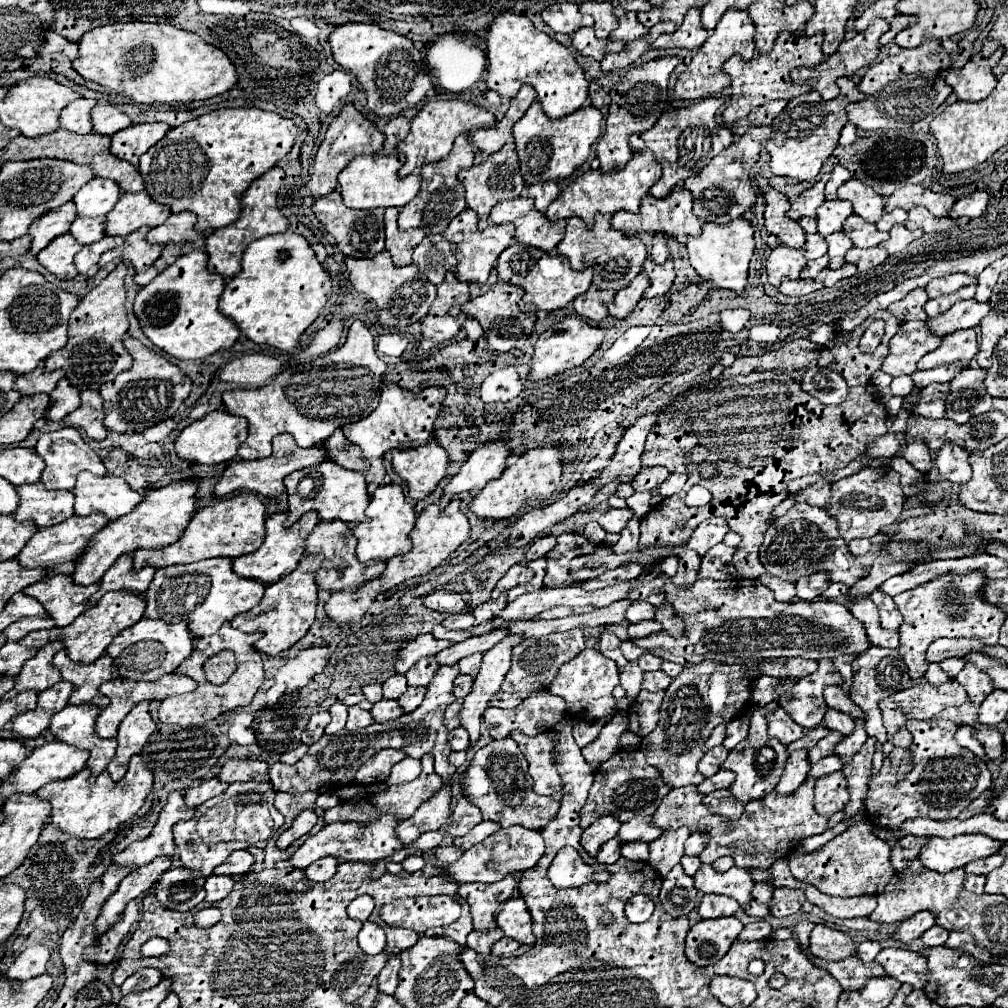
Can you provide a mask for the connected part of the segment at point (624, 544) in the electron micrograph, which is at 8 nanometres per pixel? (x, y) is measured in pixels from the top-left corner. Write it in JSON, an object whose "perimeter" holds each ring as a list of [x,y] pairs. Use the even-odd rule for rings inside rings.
{"perimeter":[[[634,515],[626,523],[626,527],[620,531],[618,543],[612,547],[616,553],[628,553],[628,551],[636,551],[638,549],[638,523],[640,523],[640,519]]]}

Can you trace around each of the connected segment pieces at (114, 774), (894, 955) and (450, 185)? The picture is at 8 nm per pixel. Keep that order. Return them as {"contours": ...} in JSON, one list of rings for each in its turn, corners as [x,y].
{"contours":[[[[140,701],[124,717],[124,721],[120,723],[118,735],[116,735],[118,749],[108,765],[108,773],[114,781],[120,781],[126,775],[128,759],[142,751],[144,743],[154,733],[154,729],[156,729],[156,723],[152,721],[152,717],[148,713],[148,701]]],[[[886,947],[876,955],[876,961],[888,971],[890,977],[900,983],[908,983],[914,989],[924,989],[928,983],[928,965],[926,957],[914,951]]],[[[460,135],[460,139],[456,139],[448,159],[444,159],[444,163],[436,163],[436,167],[424,167],[424,171],[420,171],[420,177],[422,177],[422,187],[416,195],[416,199],[412,199],[412,203],[404,205],[404,209],[400,211],[400,217],[398,217],[398,227],[402,231],[410,229],[410,227],[420,227],[424,229],[426,235],[432,235],[432,233],[442,233],[448,223],[460,213],[466,209],[466,201],[464,201],[464,187],[460,185],[458,181],[458,173],[466,167],[472,167],[474,163],[474,151],[472,151],[472,145],[470,141]]]]}

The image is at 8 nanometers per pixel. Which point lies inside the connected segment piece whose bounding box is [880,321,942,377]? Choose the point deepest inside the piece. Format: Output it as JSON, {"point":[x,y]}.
{"point":[914,339]}

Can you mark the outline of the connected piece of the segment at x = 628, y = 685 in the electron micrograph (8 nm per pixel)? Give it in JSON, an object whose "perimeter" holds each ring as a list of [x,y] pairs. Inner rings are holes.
{"perimeter":[[[628,663],[624,673],[620,673],[620,685],[626,689],[626,697],[630,701],[634,701],[636,695],[640,693],[640,675],[642,669],[638,667],[638,663]]]}

